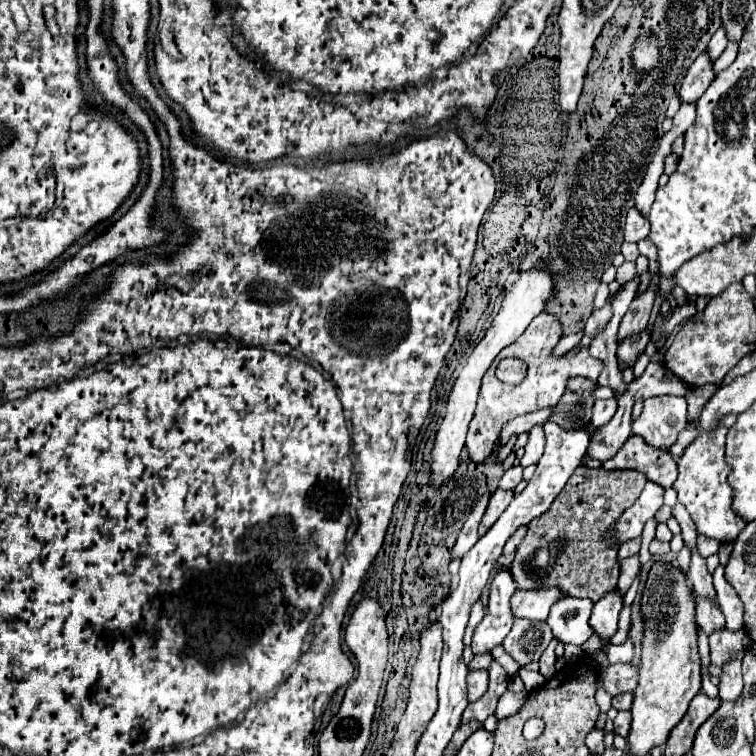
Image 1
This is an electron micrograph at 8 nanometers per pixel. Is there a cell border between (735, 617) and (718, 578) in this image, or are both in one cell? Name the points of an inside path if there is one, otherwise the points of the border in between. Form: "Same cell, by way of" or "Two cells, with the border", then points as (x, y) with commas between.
Same cell, by way of (723, 598)

